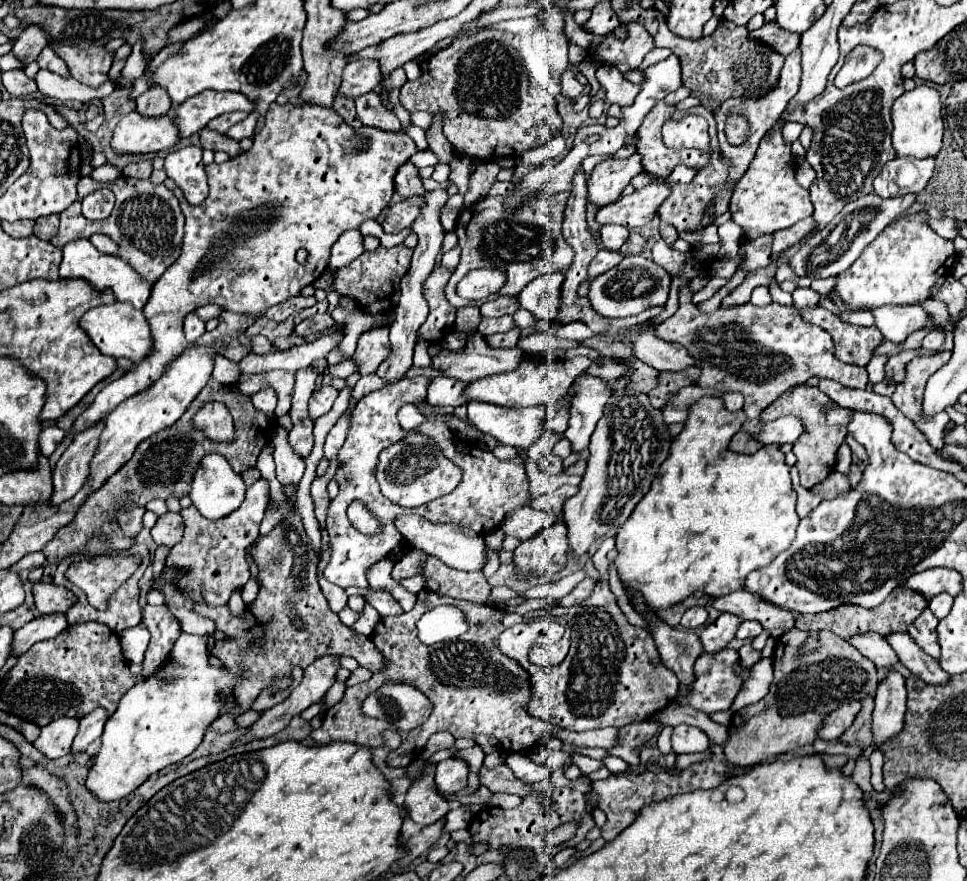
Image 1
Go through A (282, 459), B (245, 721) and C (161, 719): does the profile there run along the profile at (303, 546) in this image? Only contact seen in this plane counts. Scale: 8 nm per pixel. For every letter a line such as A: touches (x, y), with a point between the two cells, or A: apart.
A: touches (291, 483)
B: touches (239, 715)
C: touches (230, 669)

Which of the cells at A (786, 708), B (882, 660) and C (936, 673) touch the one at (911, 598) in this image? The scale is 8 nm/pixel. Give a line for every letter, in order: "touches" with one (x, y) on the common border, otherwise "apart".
A: touches (833, 633)
B: touches (868, 631)
C: touches (896, 631)

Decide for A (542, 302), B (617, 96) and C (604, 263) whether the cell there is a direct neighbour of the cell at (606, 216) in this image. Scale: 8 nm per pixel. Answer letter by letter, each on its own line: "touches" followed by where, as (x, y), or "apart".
A: apart
B: apart
C: apart

